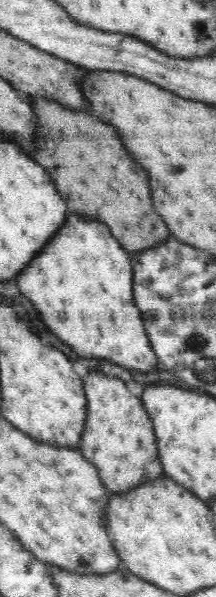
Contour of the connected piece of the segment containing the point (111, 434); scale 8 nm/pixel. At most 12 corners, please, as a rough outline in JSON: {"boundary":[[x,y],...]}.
{"boundary":[[84,377],[78,449],[108,489],[164,473],[124,381]]}

